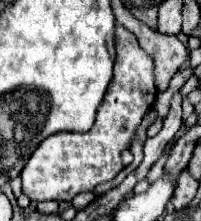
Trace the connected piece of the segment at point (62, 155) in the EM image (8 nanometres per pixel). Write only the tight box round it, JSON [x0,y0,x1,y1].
[22,24,154,202]

